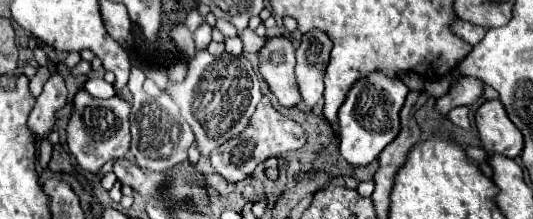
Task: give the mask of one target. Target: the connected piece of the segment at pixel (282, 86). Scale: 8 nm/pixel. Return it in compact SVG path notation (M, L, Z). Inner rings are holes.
M266 38L266 44L258 52L258 70L284 108L294 108L300 102L294 64L294 46L288 38Z

